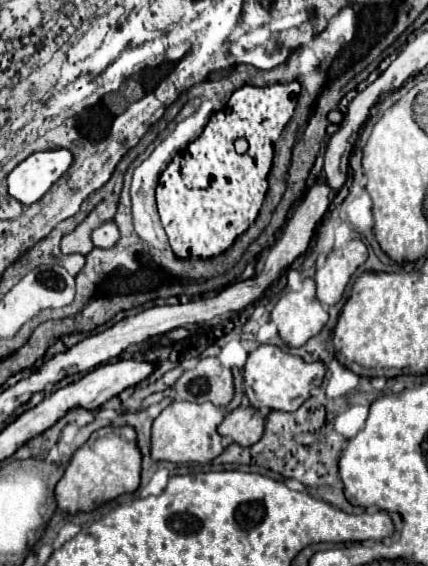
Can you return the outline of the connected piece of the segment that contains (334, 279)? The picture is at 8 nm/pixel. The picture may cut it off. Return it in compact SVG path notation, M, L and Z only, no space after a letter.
M351 239L343 249L335 249L327 255L327 261L315 273L317 299L325 307L339 303L351 275L367 259L367 247L361 239Z

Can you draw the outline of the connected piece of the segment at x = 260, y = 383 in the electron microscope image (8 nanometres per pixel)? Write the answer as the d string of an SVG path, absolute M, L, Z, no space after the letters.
M259 345L255 351L249 353L247 363L243 367L243 385L247 393L253 395L251 405L267 407L273 411L295 411L309 395L309 391L317 385L321 385L321 379L325 375L323 363L305 363L297 355L283 353L275 345Z

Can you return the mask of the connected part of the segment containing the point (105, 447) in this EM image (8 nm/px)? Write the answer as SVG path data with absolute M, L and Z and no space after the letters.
M133 427L97 429L89 441L73 453L61 481L55 487L57 511L77 515L83 511L93 511L103 503L117 499L119 495L133 493L139 487L139 473L141 453L137 449L137 435Z

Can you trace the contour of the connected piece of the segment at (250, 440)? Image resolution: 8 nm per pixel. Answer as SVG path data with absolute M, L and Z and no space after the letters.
M245 407L225 415L217 431L221 437L229 437L233 443L239 443L241 447L251 447L261 439L263 425L265 419L253 407Z

